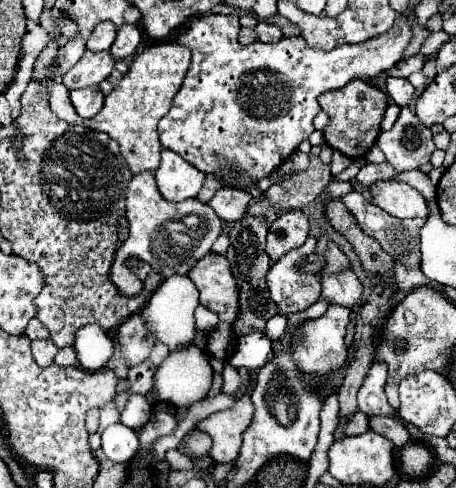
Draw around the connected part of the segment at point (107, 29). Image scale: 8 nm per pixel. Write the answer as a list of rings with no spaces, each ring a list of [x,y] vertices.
[[[102,21],[94,27],[92,35],[88,37],[88,43],[86,43],[86,49],[88,51],[108,51],[110,45],[114,43],[114,37],[116,37],[116,27],[114,23],[110,21]]]

